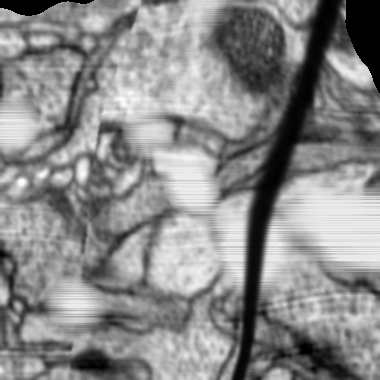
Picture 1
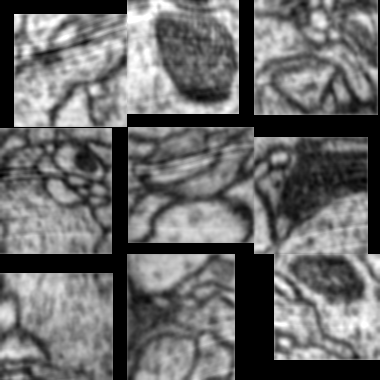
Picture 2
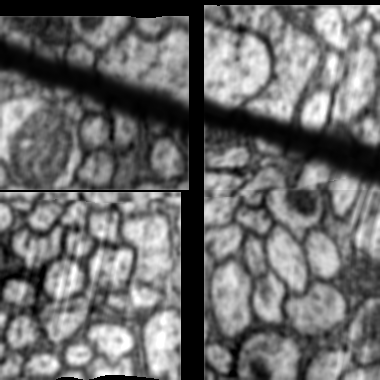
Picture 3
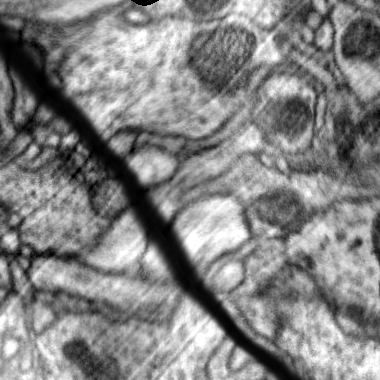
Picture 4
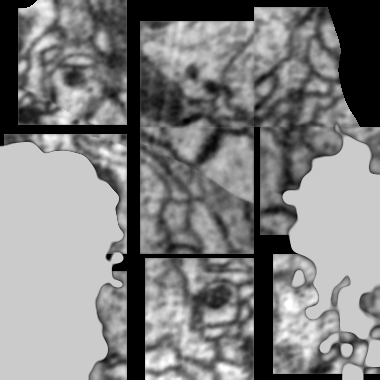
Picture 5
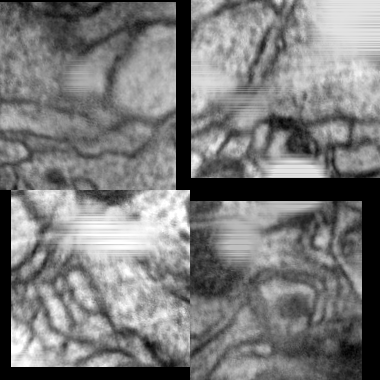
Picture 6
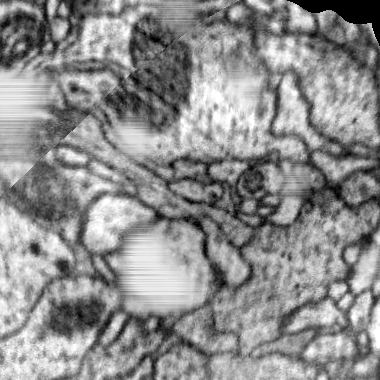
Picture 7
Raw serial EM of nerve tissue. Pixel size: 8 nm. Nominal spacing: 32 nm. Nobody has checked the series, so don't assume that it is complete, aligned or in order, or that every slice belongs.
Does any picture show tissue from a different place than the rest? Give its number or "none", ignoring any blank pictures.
3

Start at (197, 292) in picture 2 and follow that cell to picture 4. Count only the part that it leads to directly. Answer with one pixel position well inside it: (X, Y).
(231, 275)

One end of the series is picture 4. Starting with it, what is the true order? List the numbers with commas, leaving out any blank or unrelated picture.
4, 1, 6, 5, 7, 2

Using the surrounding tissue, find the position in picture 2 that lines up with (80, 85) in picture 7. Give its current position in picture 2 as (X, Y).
(304, 83)

